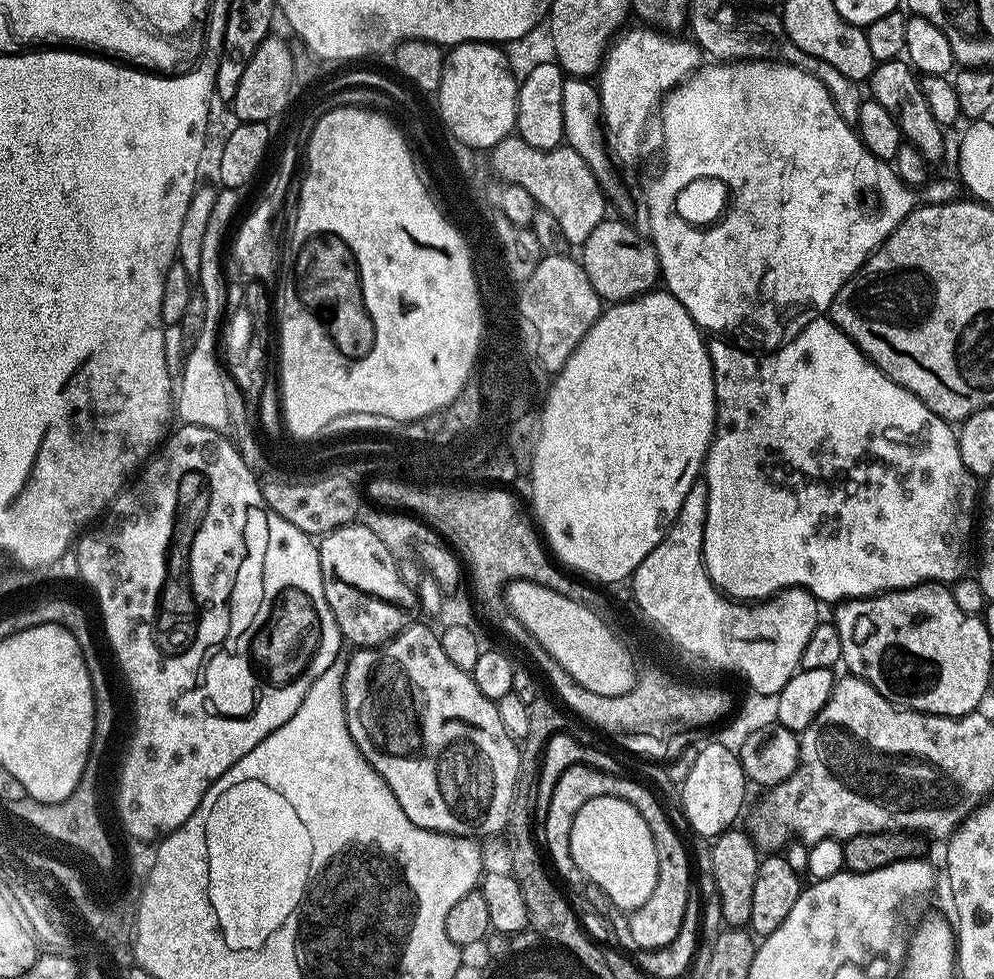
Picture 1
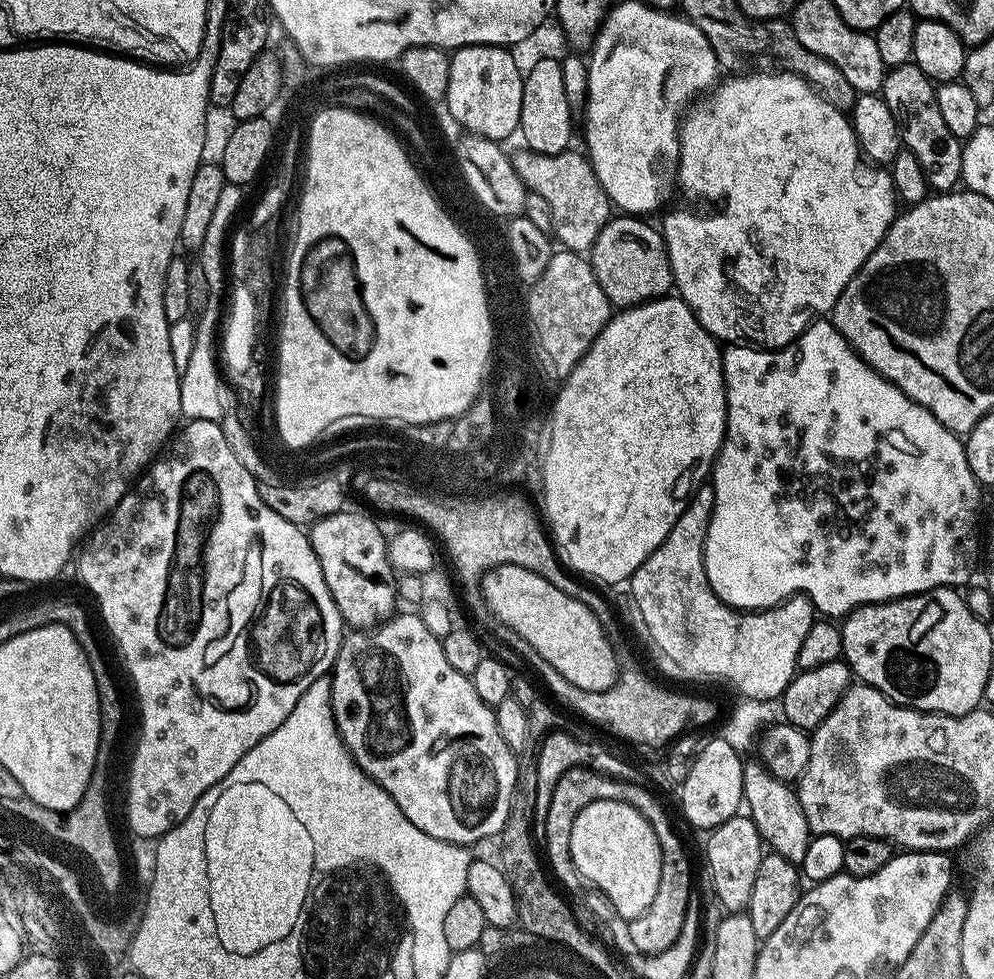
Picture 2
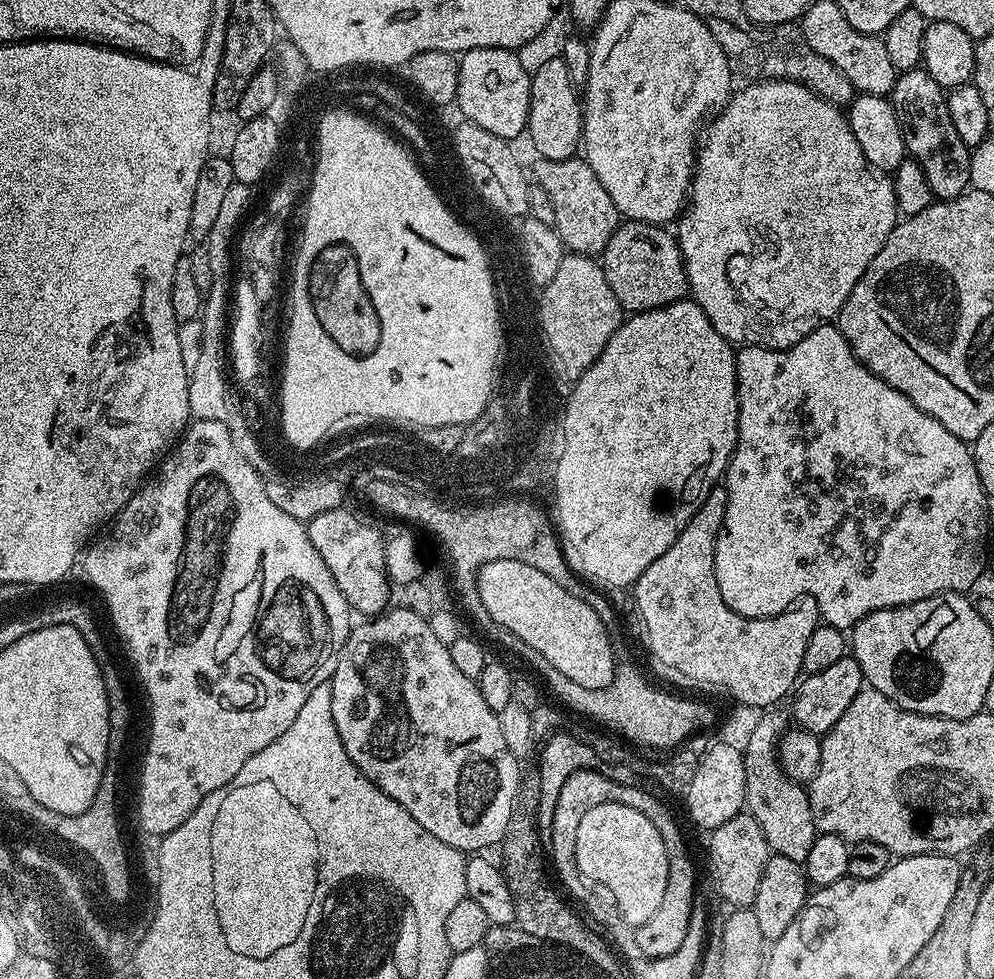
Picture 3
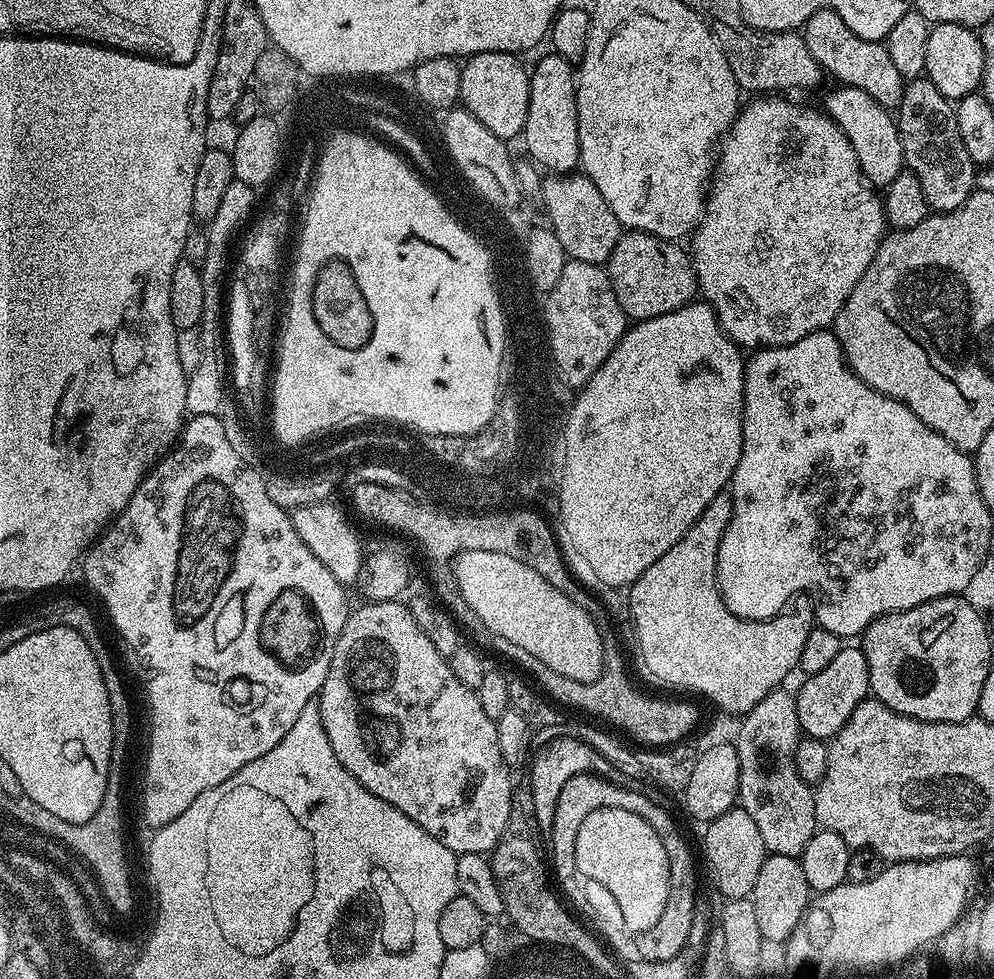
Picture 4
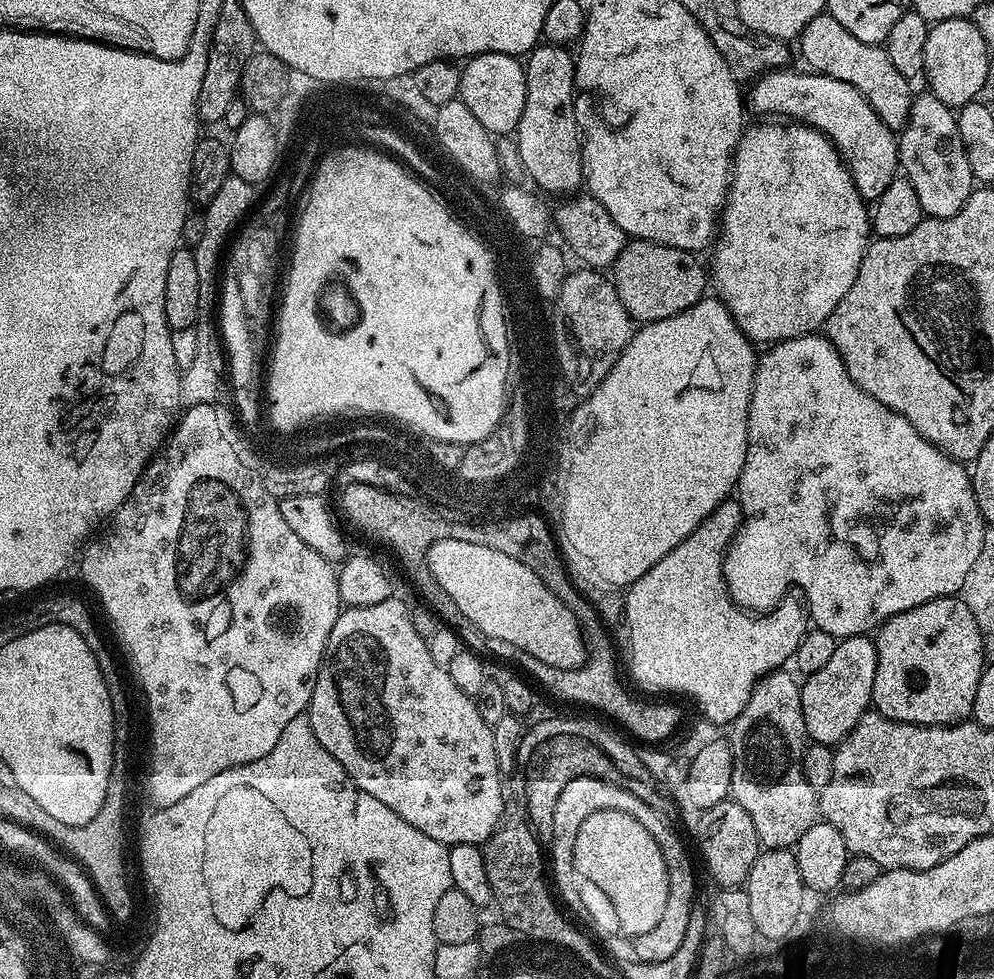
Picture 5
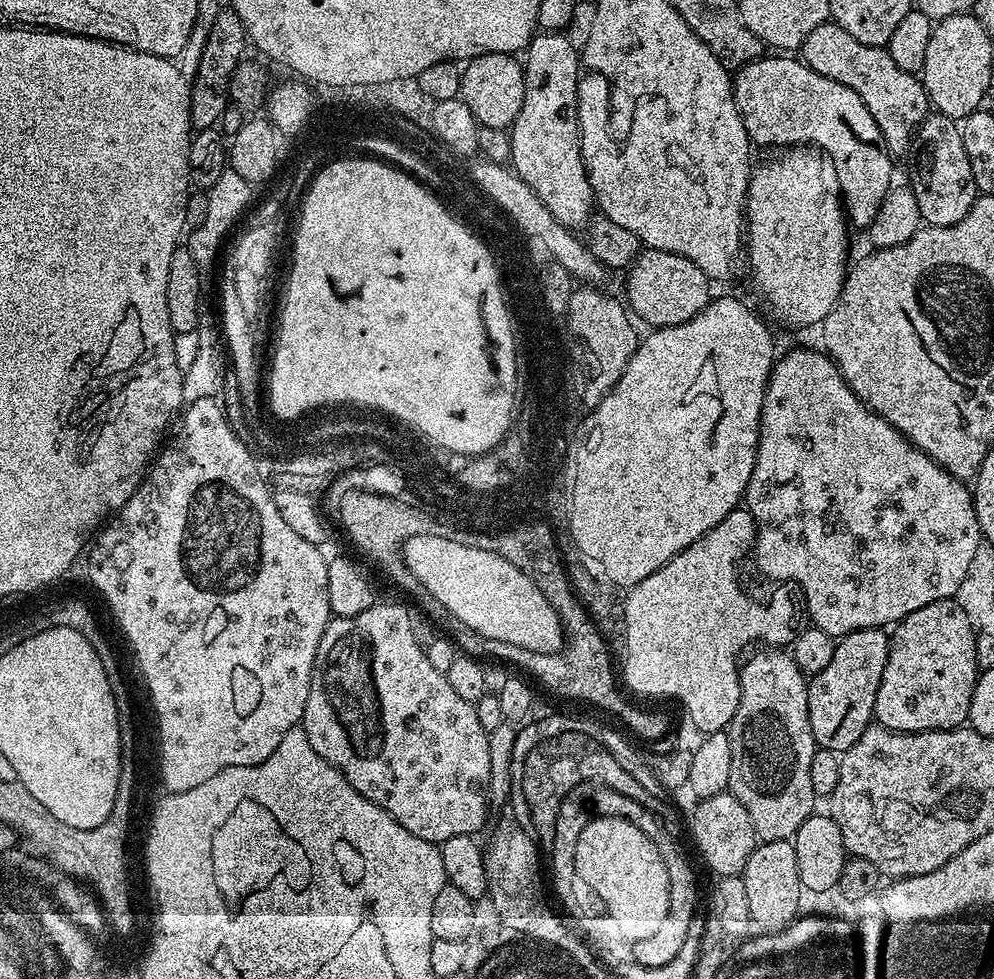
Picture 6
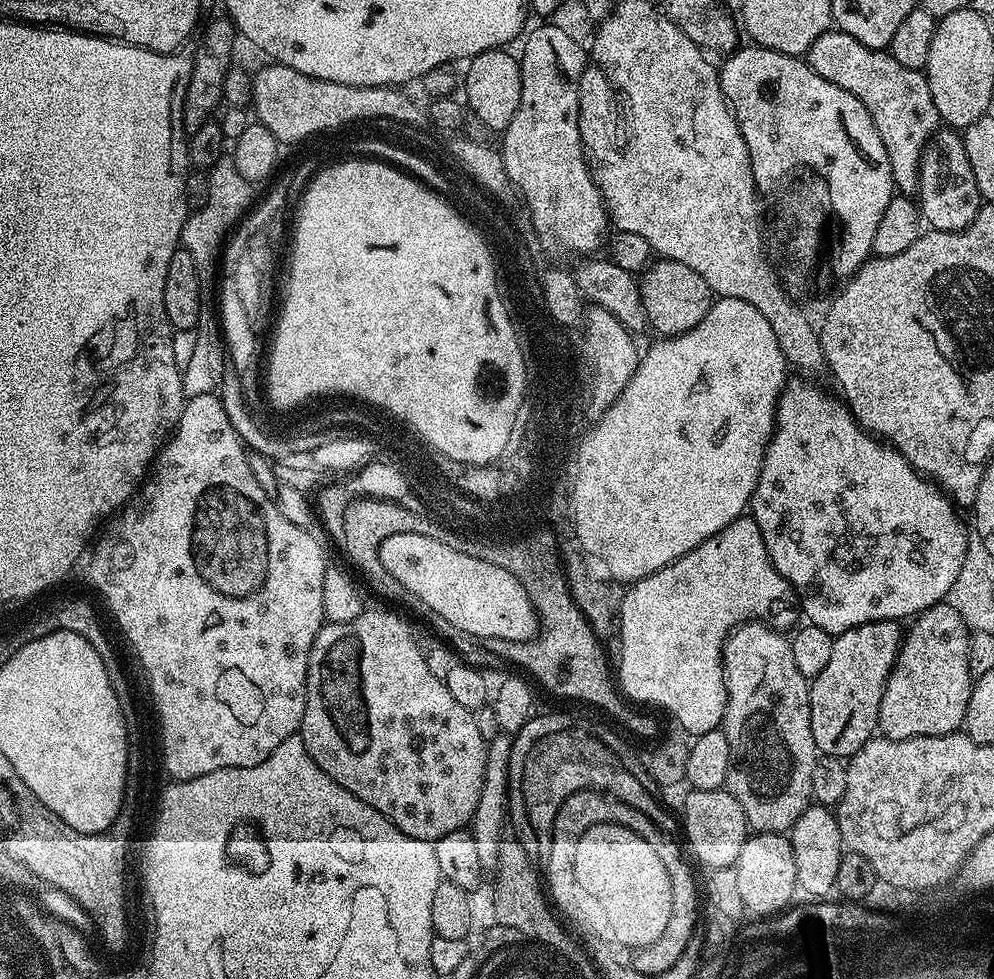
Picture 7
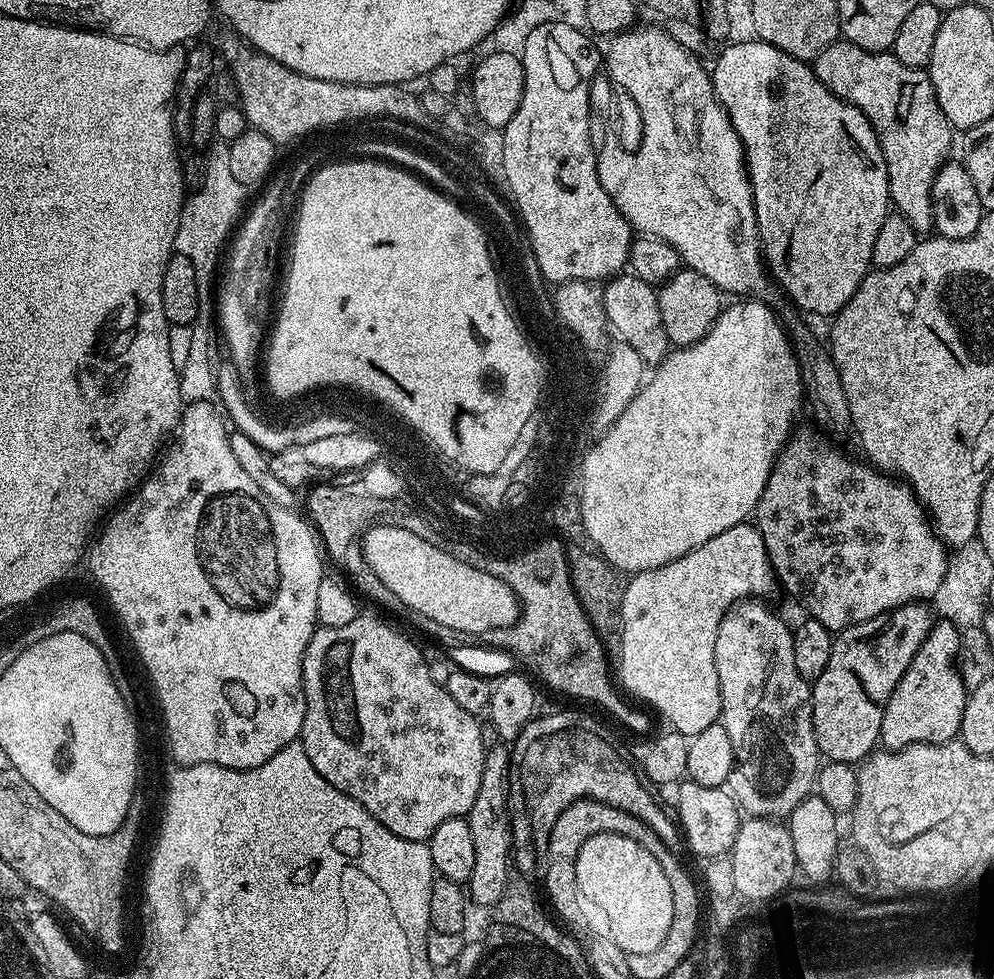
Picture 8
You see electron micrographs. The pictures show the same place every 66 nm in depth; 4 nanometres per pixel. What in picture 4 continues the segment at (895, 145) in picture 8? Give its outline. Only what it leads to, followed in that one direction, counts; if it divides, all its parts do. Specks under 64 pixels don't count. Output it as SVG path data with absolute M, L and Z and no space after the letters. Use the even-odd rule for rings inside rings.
M830 7L819 8L804 23L802 35L806 42L806 50L818 62L829 77L832 76L841 85L866 90L870 98L874 98L889 110L895 109L900 102L900 95L904 92L905 77L898 74L894 62L890 62L890 54L887 47L881 41L858 38L842 18L838 18L836 11Z

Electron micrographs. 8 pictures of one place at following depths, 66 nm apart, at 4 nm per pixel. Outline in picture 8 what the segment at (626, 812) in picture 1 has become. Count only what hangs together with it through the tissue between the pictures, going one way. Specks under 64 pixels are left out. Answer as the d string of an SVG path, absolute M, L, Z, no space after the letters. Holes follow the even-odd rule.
M594 834L594 838L586 838L586 842L582 842L582 850L578 850L576 860L580 893L593 909L597 908L601 912L596 911L602 920L612 925L614 942L621 950L625 954L650 954L658 950L674 918L674 897L670 894L670 881L666 879L666 870L658 866L658 858L654 858L650 850L642 850L634 838L626 838L622 834Z

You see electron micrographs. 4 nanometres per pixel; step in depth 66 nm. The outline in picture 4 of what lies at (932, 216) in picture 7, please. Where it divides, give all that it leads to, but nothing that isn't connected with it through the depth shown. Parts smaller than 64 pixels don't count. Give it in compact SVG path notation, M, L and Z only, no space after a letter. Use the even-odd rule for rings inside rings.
M912 78L905 83L900 102L894 109L894 119L907 171L918 178L929 209L933 213L953 212L974 191L978 175L978 168L972 165L974 157L962 142L953 101L945 98L934 82Z

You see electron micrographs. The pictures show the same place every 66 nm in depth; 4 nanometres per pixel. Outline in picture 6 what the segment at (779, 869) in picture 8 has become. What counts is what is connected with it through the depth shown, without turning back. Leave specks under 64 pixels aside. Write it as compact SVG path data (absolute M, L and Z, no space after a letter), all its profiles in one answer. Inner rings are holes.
M791 839L757 843L746 862L742 877L745 882L747 905L750 906L750 918L757 929L765 933L776 933L797 918L800 879L798 854Z

